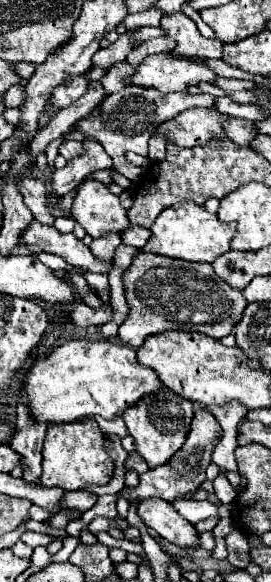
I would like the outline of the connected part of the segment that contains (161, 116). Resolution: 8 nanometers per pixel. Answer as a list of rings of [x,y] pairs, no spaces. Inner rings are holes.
[[[123,88],[115,94],[111,94],[101,108],[101,114],[95,118],[85,118],[77,124],[77,130],[81,130],[87,136],[93,136],[95,140],[101,140],[105,152],[113,158],[115,162],[115,172],[121,176],[137,182],[143,174],[141,166],[133,166],[127,162],[125,152],[135,152],[141,156],[147,156],[147,142],[151,138],[151,132],[157,128],[157,124],[171,120],[173,116],[181,114],[183,110],[191,106],[215,106],[215,98],[209,94],[201,96],[189,96],[185,92],[175,92],[171,96],[161,96],[159,92],[153,92],[153,88]]]

